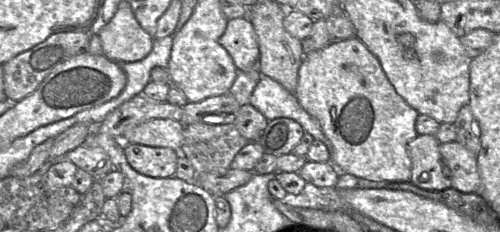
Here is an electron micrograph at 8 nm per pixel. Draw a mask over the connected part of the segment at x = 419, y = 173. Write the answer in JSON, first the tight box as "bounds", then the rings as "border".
{"bounds":[407,134,451,191],"border":[[[418,134],[407,145],[411,159],[410,182],[424,190],[442,191],[451,187],[451,181],[442,163],[440,142],[434,135]]]}

